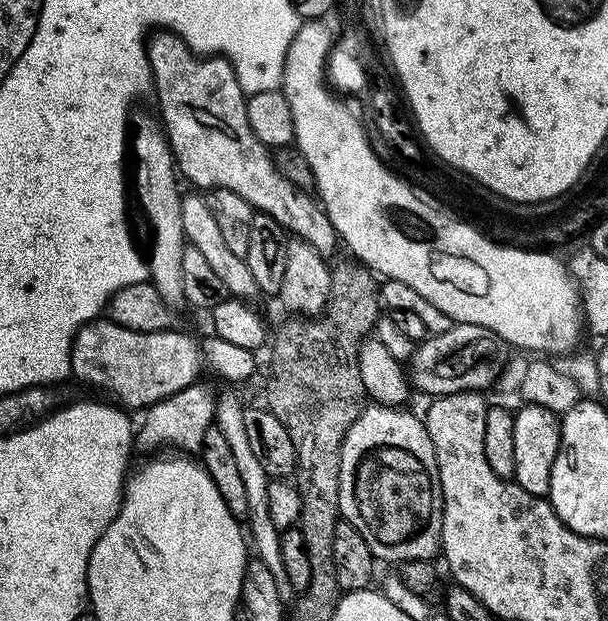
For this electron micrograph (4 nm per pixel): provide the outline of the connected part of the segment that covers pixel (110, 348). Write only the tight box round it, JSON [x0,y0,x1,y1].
[72,319,200,411]

